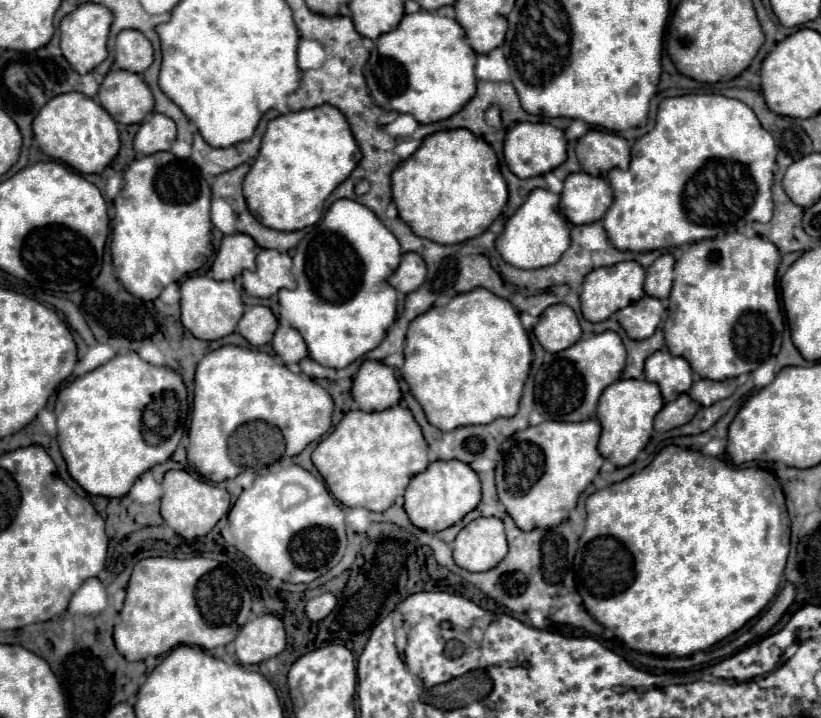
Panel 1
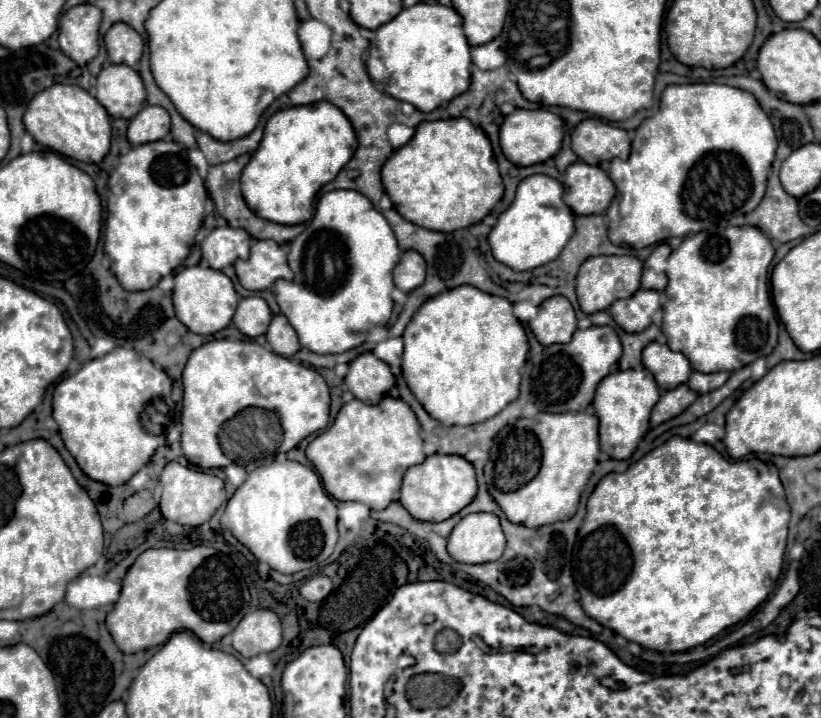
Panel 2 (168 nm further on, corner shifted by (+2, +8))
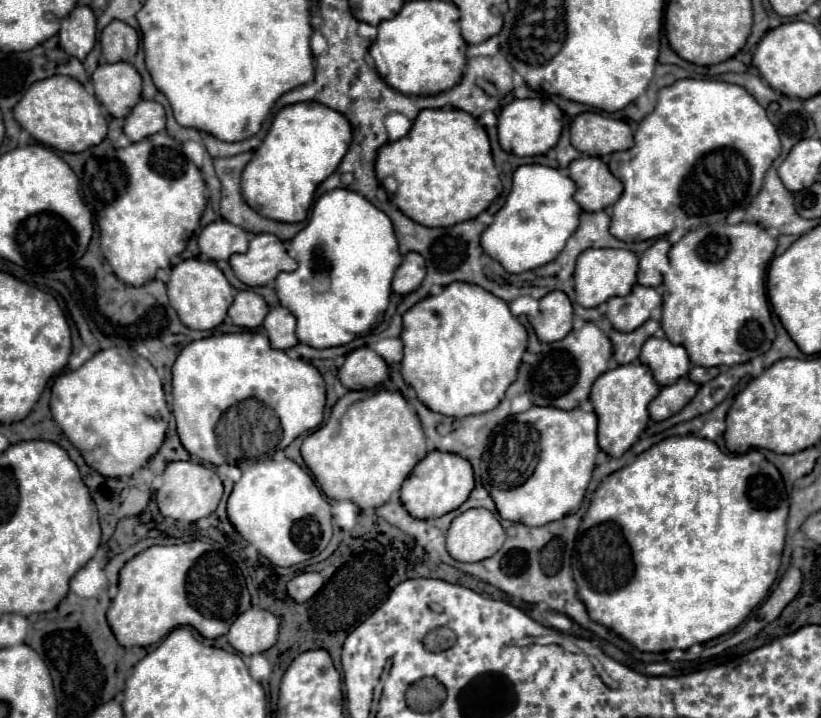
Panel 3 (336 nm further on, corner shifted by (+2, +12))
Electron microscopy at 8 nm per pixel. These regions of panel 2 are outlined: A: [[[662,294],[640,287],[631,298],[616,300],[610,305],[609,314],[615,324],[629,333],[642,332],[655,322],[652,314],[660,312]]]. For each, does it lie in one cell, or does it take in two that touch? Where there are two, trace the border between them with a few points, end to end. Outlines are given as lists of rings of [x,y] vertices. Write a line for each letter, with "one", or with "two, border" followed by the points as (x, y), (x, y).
A: one

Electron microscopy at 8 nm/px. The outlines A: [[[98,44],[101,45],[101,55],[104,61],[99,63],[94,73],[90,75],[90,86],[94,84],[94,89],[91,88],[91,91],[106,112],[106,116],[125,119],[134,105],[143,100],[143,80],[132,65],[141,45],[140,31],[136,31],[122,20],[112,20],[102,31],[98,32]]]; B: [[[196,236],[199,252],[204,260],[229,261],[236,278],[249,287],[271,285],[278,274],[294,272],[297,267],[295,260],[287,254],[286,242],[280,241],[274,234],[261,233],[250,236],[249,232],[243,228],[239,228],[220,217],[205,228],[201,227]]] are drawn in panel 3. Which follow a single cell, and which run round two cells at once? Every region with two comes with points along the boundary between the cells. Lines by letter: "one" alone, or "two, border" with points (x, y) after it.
A: two, border (103, 61), (115, 62), (124, 60), (131, 63)
B: two, border (250, 236), (246, 250), (234, 253), (229, 260)

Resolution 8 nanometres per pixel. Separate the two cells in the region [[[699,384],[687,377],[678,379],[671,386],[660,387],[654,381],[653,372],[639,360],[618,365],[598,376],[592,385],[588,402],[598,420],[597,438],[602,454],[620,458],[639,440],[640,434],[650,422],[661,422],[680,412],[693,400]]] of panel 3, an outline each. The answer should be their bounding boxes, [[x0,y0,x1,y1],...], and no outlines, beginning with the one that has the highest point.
[[588,360,660,458],[649,377,699,422]]

